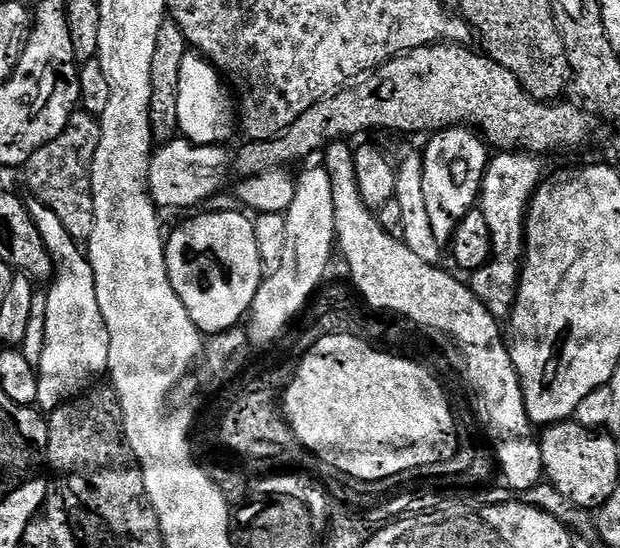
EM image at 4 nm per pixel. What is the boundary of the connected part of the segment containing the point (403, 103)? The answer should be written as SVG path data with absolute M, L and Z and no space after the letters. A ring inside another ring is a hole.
M434 43L433 45L429 45L428 47L418 47L417 49L413 49L412 51L406 51L405 54L403 54L403 55L395 56L394 59L390 59L389 62L382 63L382 65L380 65L380 67L375 68L374 72L371 74L368 74L366 76L366 78L364 78L362 81L356 82L354 85L348 86L346 89L340 89L340 90L328 95L326 99L317 101L309 109L305 109L305 113L301 113L301 117L297 117L297 121L293 121L293 125L289 125L289 129L285 129L284 131L282 131L282 133L280 135L276 135L275 138L266 139L265 141L257 141L256 143L253 143L250 141L244 142L245 145L243 148L240 149L239 156L237 156L236 159L234 156L234 159L233 159L234 170L236 167L236 169L239 170L241 173L240 176L250 177L252 175L260 175L261 173L265 173L266 171L271 171L275 167L286 168L288 165L291 165L291 164L287 164L287 163L299 163L302 161L302 159L309 158L310 155L314 153L314 151L316 151L316 153L322 152L324 150L324 148L326 148L328 143L340 142L340 140L342 140L344 137L351 137L351 136L347 136L347 135L359 135L362 133L362 131L404 131L404 133L407 135L419 135L422 133L422 131L427 131L426 133L434 133L434 132L438 132L438 131L443 131L449 127L462 127L463 126L465 128L474 129L476 132L478 132L478 134L480 136L482 136L482 138L484 140L486 140L486 142L488 144L490 144L490 146L492 148L494 148L494 146L499 147L499 148L495 148L495 149L498 149L500 152L517 151L520 153L530 153L532 155L537 155L540 157L547 157L547 154L549 154L550 151L563 151L566 149L566 147L579 147L582 145L583 142L586 141L586 139L587 139L587 119L589 120L589 115L588 115L588 112L583 110L582 106L576 105L574 102L572 102L573 104L571 104L571 103L563 103L564 101L551 102L551 101L540 101L538 99L534 99L534 97L532 97L532 95L529 94L527 92L527 90L525 90L525 88L523 88L523 86L520 85L520 83L517 81L517 77L513 77L513 73L509 73L509 69L505 69L505 65L497 65L497 61L493 61L491 58L489 58L488 55L484 55L484 54L480 53L478 50L475 50L476 52L470 51L471 49L472 48L470 46L464 45L462 43Z

